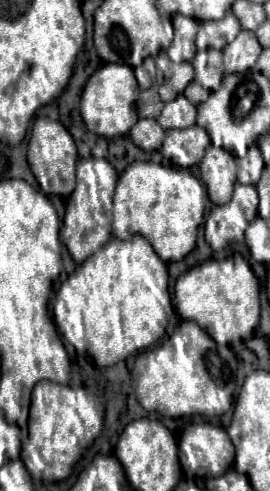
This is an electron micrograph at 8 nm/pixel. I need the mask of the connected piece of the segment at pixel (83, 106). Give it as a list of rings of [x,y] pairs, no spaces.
[[[108,63],[88,79],[81,95],[80,113],[86,127],[92,133],[111,139],[118,135],[126,135],[128,129],[138,121],[136,99],[138,83],[134,69],[120,63]]]

